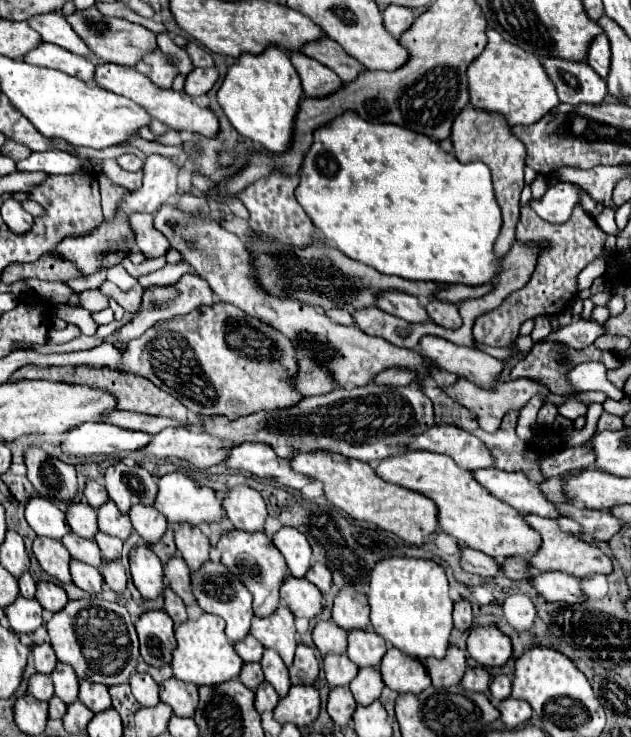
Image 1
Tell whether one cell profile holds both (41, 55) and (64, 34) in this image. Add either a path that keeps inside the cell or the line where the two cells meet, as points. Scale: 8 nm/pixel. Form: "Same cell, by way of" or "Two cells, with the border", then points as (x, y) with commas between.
Two cells, with the border (42, 41), (50, 42), (56, 44), (57, 46), (65, 47), (67, 50), (70, 50), (71, 52), (92, 58), (94, 61), (97, 61)

